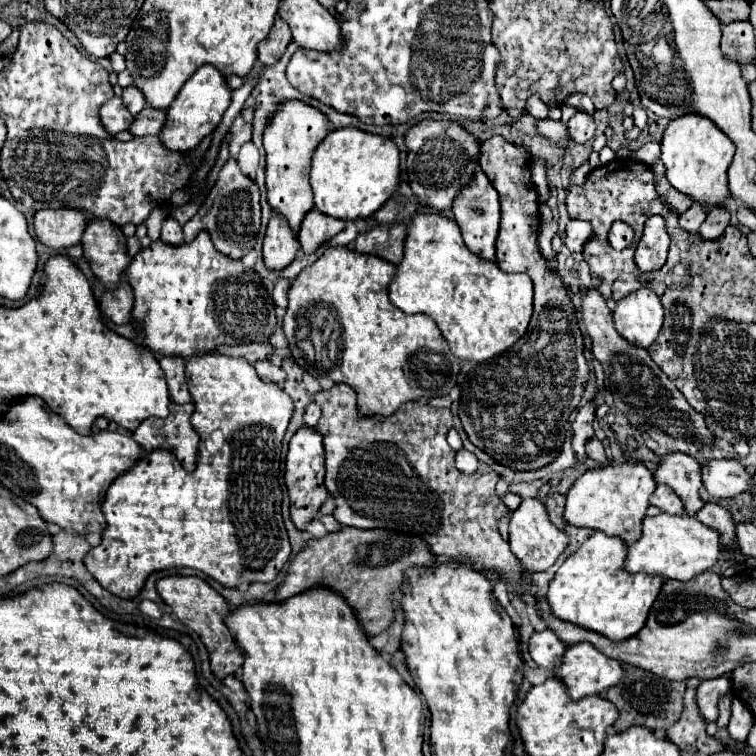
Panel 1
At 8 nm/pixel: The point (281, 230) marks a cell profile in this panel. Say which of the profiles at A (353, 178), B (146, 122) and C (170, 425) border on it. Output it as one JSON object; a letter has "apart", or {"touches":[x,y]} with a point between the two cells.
{"A":"apart","B":"apart","C":"apart"}

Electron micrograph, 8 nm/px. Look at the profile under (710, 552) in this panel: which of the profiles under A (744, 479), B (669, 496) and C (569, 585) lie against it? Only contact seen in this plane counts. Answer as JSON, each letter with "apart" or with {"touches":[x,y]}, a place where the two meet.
{"A":"apart","B":{"touches":[673,514]},"C":{"touches":[639,571]}}

